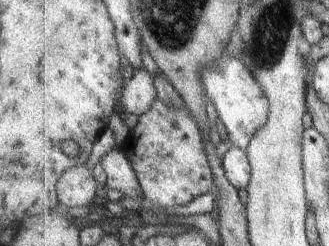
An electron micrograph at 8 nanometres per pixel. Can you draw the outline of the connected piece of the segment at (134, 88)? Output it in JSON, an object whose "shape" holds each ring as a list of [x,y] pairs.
{"shape":[[[145,68],[135,69],[122,91],[122,112],[140,116],[151,109],[157,98],[158,91],[153,76]]]}

